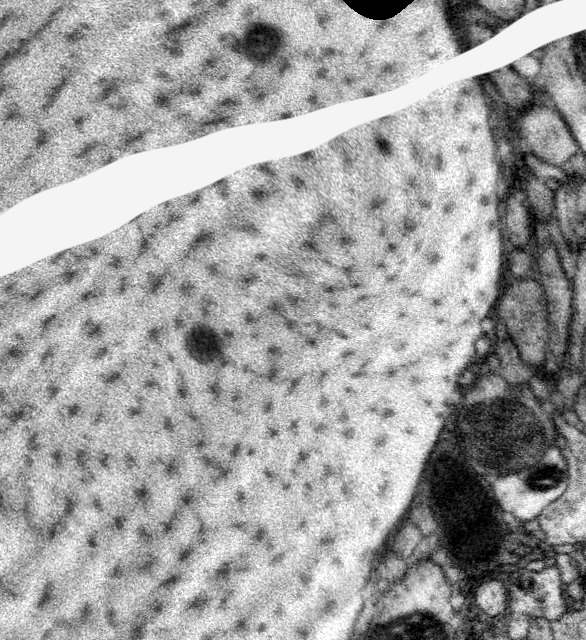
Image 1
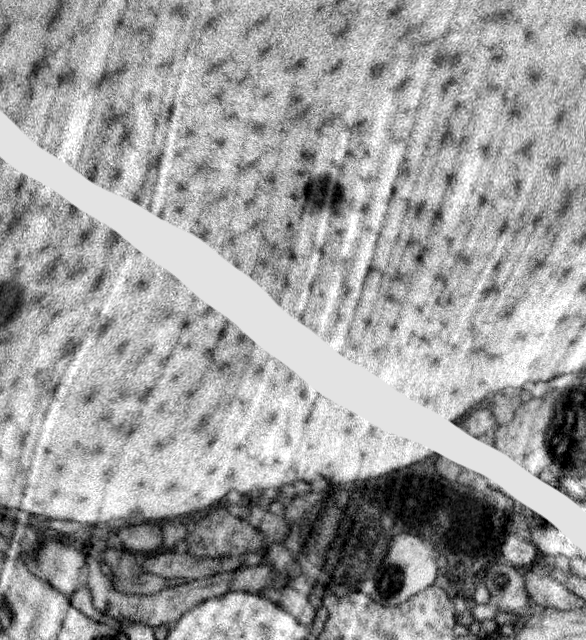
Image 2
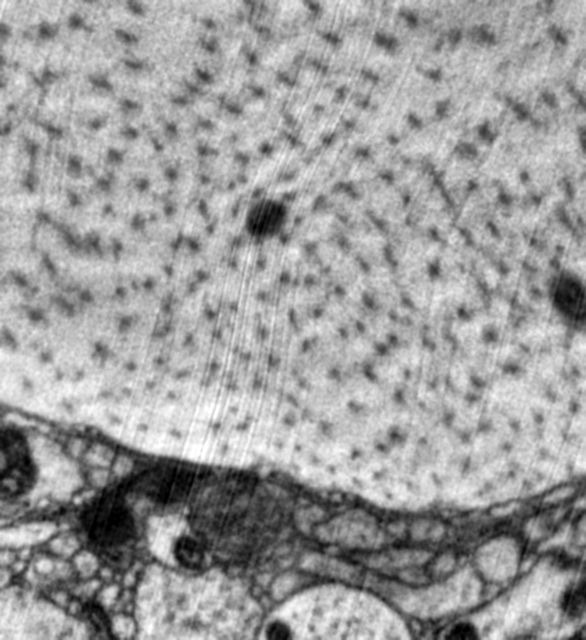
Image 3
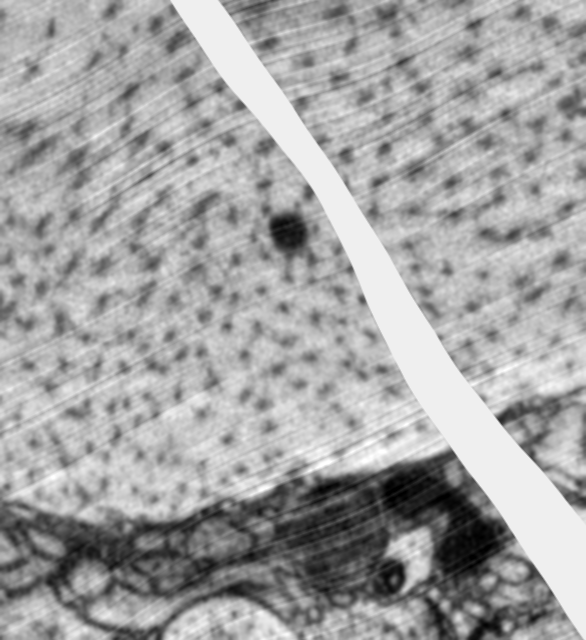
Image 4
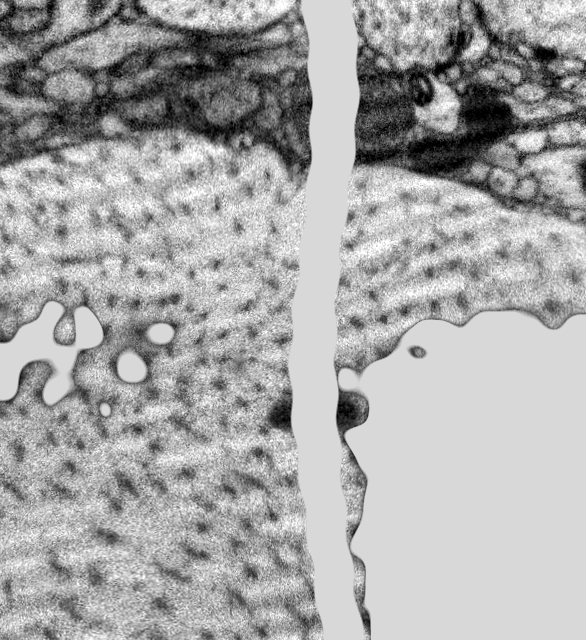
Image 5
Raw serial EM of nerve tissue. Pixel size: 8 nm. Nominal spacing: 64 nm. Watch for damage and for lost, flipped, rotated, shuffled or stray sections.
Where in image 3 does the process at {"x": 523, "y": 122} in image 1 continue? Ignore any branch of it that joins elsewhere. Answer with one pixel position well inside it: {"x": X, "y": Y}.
{"x": 500, "y": 559}

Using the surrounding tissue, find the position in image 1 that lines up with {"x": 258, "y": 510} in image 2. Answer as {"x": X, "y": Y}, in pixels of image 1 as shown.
{"x": 501, "y": 353}

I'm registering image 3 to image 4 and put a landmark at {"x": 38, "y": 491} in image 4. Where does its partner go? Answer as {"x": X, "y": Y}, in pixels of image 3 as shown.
{"x": 540, "y": 477}

